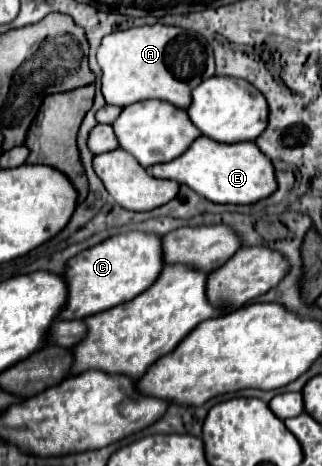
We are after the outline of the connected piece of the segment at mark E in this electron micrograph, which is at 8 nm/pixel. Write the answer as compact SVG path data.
M202 135L190 145L186 153L168 163L158 163L150 171L158 179L172 179L182 185L188 185L190 189L194 189L196 193L214 203L236 203L236 205L256 203L260 199L270 197L278 189L274 165L256 147L254 141L228 145L212 141L210 137Z

